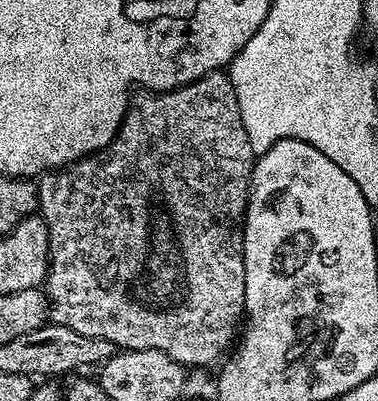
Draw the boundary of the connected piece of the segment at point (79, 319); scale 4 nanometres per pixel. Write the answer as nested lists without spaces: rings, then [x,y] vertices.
[[[210,71],[205,77],[187,83],[184,87],[176,87],[174,91],[136,94],[128,106],[122,125],[119,126],[119,132],[109,145],[69,164],[68,167],[60,167],[57,171],[38,176],[38,214],[42,215],[49,229],[51,250],[45,280],[50,322],[73,329],[85,337],[109,341],[117,349],[157,349],[173,357],[173,361],[182,363],[187,369],[207,369],[212,366],[210,363],[214,359],[222,360],[236,342],[245,319],[243,221],[247,214],[251,171],[255,167],[256,158],[249,145],[249,133],[245,133],[245,121],[241,121],[241,105],[237,103],[237,93],[231,84],[230,74]]]

